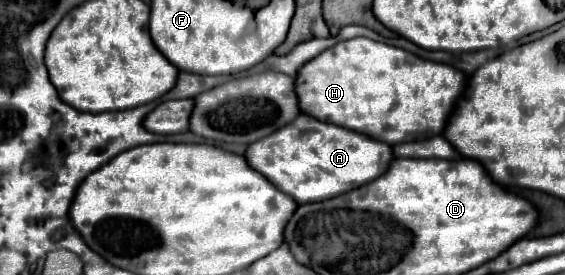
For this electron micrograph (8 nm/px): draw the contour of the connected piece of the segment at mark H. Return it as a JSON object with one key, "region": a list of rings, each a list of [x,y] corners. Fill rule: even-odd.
{"region":[[[354,37],[304,63],[294,79],[294,91],[302,113],[396,145],[440,135],[464,83],[464,73],[450,65],[420,59],[368,37]]]}

